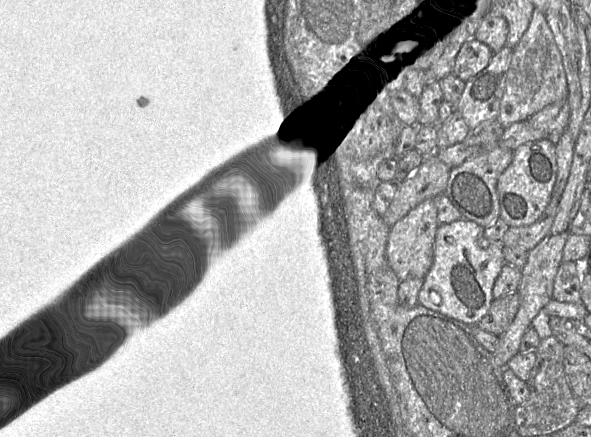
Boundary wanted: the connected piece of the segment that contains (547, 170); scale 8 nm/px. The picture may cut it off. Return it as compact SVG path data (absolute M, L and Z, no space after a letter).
M540 139L524 143L513 150L512 161L497 182L499 215L511 226L533 224L548 206L557 177L555 143Z

